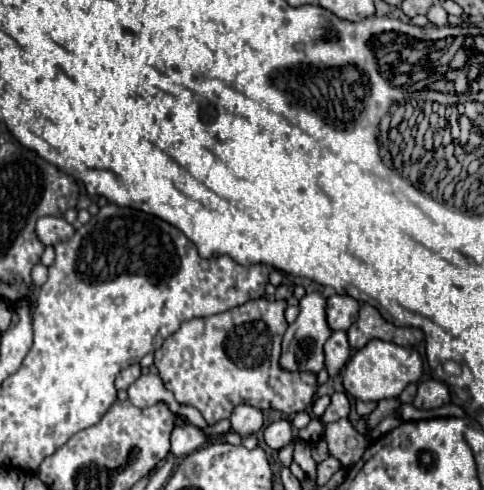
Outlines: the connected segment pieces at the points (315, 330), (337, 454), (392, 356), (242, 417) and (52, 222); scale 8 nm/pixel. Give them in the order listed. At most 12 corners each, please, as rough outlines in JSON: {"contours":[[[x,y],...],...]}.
{"contours":[[[306,294],[282,340],[280,366],[320,372],[326,296]],[[348,418],[326,424],[330,454],[346,468],[356,464],[368,442]],[[372,340],[344,369],[356,400],[400,396],[422,376],[414,348]],[[240,404],[234,408],[232,430],[246,438],[262,428],[258,408]],[[64,218],[38,220],[36,234],[44,246],[56,246],[74,234]]]}

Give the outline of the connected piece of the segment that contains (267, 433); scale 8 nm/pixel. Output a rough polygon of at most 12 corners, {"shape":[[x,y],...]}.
{"shape":[[288,420],[272,422],[264,440],[272,450],[280,450],[296,440]]}

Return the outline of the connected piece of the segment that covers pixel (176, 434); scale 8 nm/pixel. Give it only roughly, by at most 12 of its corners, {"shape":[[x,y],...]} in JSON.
{"shape":[[192,424],[176,426],[170,452],[182,458],[206,440],[204,432]]}

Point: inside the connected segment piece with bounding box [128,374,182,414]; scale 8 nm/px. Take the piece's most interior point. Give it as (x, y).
(148, 390)

